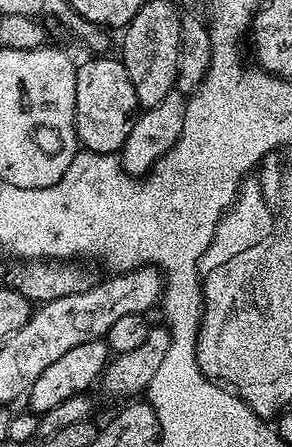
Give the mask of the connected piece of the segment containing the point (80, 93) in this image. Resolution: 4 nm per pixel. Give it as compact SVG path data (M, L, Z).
M93 56L90 62L77 66L75 80L75 120L77 121L77 141L82 147L100 154L117 154L121 146L131 136L131 128L137 123L139 107L135 96L135 87L131 84L131 76L127 76L127 68L120 57Z

